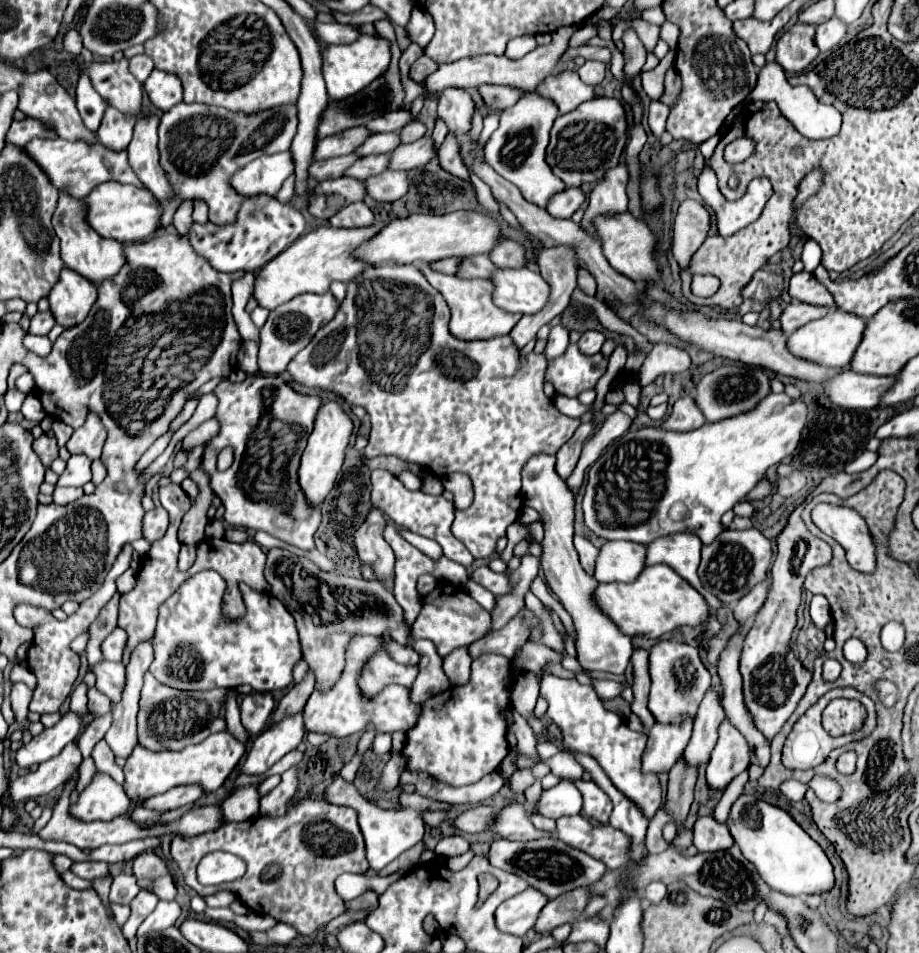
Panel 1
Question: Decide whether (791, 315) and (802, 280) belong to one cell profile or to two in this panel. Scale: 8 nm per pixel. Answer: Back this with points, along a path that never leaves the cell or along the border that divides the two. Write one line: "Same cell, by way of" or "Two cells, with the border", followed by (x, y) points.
Two cells, with the border (793, 300), (800, 301), (812, 306), (823, 306), (829, 309), (829, 311)

